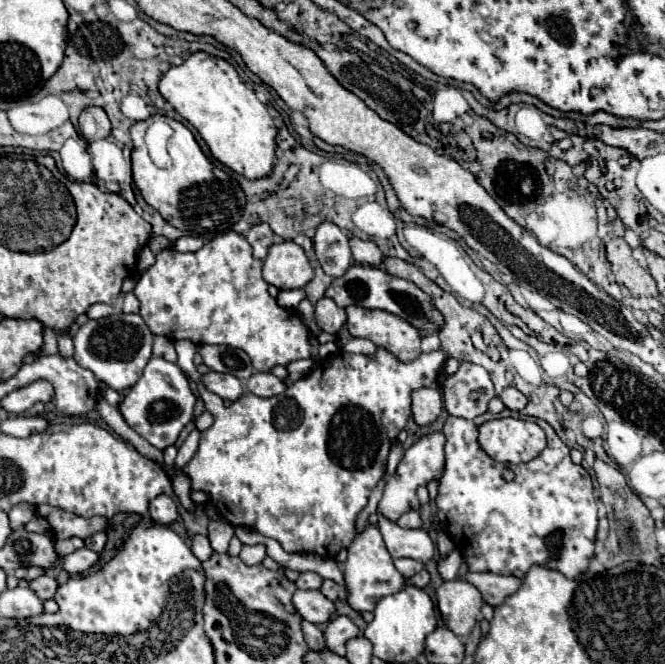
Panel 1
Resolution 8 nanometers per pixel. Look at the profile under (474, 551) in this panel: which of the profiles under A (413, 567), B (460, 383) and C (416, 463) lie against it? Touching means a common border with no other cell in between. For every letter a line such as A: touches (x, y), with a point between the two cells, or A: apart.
A: apart
B: touches (467, 418)
C: touches (444, 452)

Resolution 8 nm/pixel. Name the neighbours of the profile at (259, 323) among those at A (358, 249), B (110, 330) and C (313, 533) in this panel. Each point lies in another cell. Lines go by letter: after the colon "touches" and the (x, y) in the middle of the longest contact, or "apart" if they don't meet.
A: apart
B: touches (146, 324)
C: touches (187, 340)

